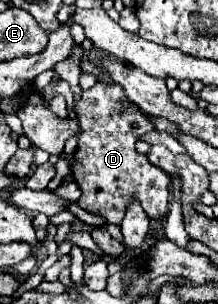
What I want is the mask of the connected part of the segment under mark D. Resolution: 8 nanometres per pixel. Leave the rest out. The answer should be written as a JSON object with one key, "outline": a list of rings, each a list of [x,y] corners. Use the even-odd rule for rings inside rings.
{"outline":[[[96,84],[94,88],[82,92],[80,100],[74,104],[74,112],[82,128],[82,134],[78,138],[78,148],[70,162],[72,178],[82,190],[82,198],[78,200],[78,204],[88,212],[106,218],[110,224],[120,224],[130,196],[136,194],[144,212],[150,218],[162,218],[168,214],[170,178],[166,172],[160,172],[160,168],[148,164],[144,154],[138,154],[134,150],[138,136],[153,131],[154,125],[134,104],[130,104],[132,108],[128,112],[110,110],[108,120],[104,118],[104,122],[100,124],[100,106],[108,104],[110,90],[122,90],[122,88],[118,84],[112,86]]]}

